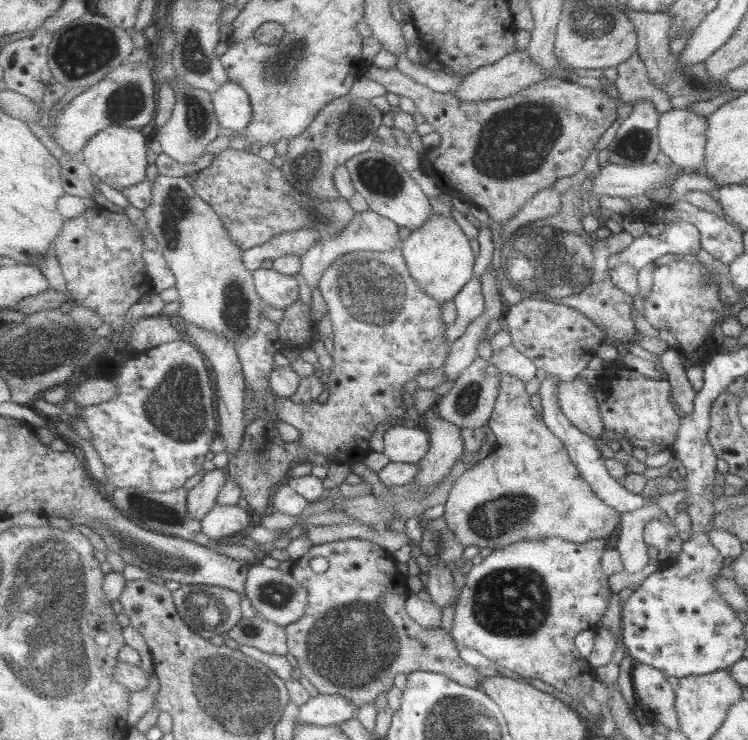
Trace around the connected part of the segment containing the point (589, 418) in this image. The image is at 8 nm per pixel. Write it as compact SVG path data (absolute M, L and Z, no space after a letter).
M582 379L572 382L557 381L557 399L562 412L582 432L598 441L604 432L598 402L592 385Z

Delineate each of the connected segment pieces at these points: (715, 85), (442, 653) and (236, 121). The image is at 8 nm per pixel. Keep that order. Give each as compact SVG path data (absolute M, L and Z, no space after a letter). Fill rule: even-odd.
M626 7L624 11L626 18L634 24L637 32L637 53L647 70L650 82L666 92L669 96L689 96L695 100L712 100L720 94L730 92L732 89L725 78L713 81L707 71L705 61L689 64L681 70L679 60L680 54L670 51L669 31L672 29L672 14L668 12L646 12L632 10Z
M347 538L328 544L316 545L299 560L293 568L293 575L307 586L310 600L306 614L298 622L289 624L289 645L291 654L297 658L302 674L308 675L324 694L340 694L356 704L356 710L362 710L366 704L375 703L382 692L395 687L396 676L413 672L440 672L452 680L480 689L486 676L480 674L476 666L462 660L460 644L452 631L442 627L431 629L422 626L409 613L411 590L407 587L408 576L398 568L394 553L388 551L374 540ZM323 556L329 561L330 568L323 572L314 572L312 560Z
M230 80L213 97L217 104L218 118L224 128L243 134L253 123L255 106L242 83Z

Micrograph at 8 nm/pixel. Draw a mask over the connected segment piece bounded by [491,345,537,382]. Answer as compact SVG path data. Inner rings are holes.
M516 345L494 350L492 362L503 372L508 372L526 382L536 378L537 367L522 353Z

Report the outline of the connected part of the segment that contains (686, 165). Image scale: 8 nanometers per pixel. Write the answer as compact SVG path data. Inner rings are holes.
M672 109L659 117L659 147L675 167L704 172L706 166L706 117L690 109Z

